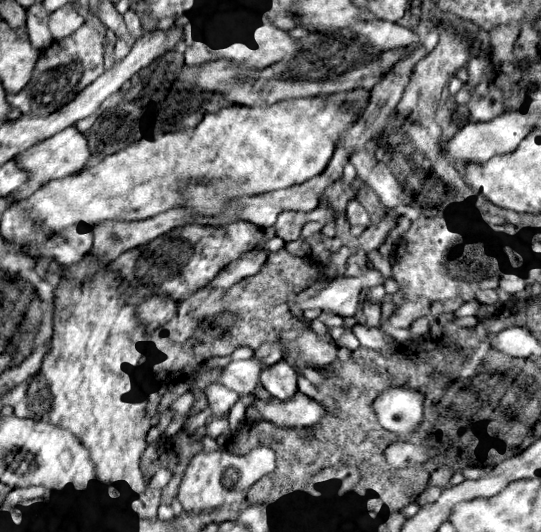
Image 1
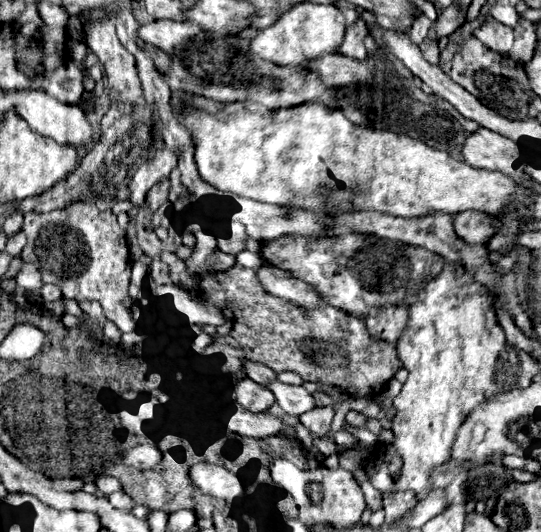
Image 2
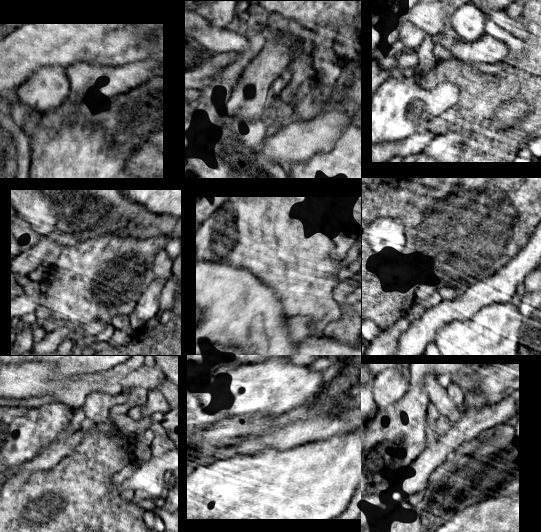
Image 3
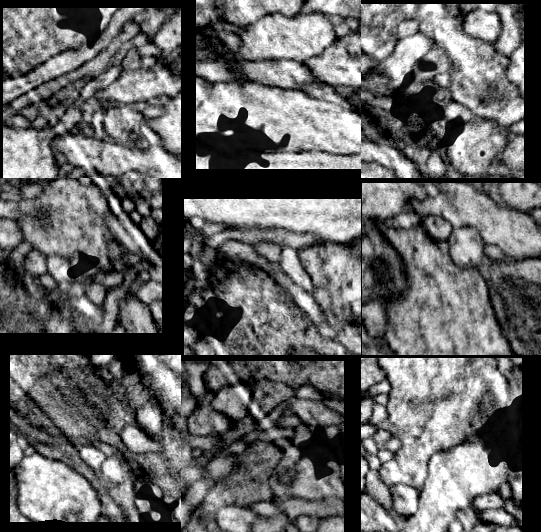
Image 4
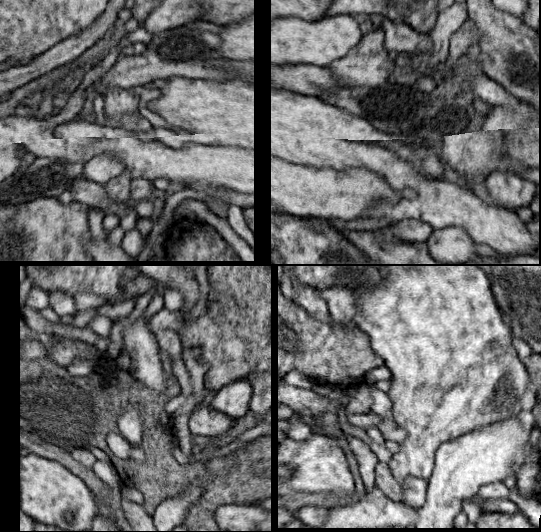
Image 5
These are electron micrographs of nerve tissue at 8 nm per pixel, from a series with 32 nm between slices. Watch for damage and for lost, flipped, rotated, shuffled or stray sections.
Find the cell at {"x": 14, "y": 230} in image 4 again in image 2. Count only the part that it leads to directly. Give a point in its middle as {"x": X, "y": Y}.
{"x": 28, "y": 278}

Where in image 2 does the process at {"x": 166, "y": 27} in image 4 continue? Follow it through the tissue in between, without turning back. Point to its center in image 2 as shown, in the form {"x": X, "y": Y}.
{"x": 218, "y": 12}

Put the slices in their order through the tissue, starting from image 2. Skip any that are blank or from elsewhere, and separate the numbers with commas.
2, 1, 3, 5, 4

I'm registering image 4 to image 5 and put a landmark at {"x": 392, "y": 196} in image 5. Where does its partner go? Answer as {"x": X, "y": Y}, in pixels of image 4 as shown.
{"x": 418, "y": 192}

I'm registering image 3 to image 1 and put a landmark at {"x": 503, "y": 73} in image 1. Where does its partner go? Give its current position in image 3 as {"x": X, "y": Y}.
{"x": 323, "y": 70}

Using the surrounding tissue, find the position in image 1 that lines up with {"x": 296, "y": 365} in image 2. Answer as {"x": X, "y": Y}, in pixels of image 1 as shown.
{"x": 236, "y": 338}

